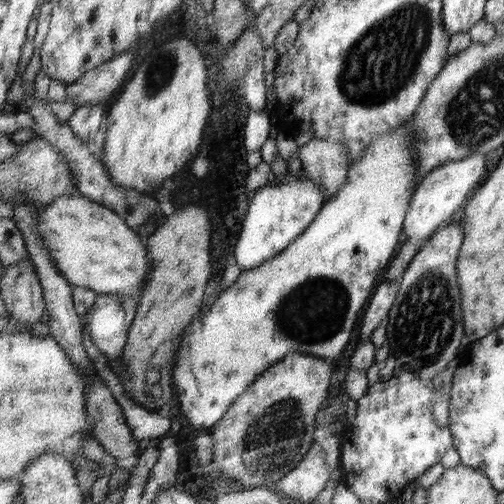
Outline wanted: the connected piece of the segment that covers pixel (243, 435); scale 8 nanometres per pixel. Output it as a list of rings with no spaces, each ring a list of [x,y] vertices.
[[[295,351],[288,354],[279,363],[265,371],[257,381],[236,402],[211,432],[215,440],[215,456],[219,472],[229,476],[232,484],[245,489],[267,487],[276,490],[281,478],[296,469],[315,445],[313,434],[317,424],[317,414],[321,412],[323,402],[330,400],[329,386],[333,378],[333,366],[323,358]]]

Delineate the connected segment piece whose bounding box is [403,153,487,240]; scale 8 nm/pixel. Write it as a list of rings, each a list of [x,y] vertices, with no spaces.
[[[475,153],[461,161],[453,161],[433,169],[425,180],[416,187],[413,200],[405,218],[403,235],[406,238],[417,235],[421,239],[429,239],[441,227],[452,222],[453,216],[467,204],[481,186],[483,176],[487,174],[487,156]]]

